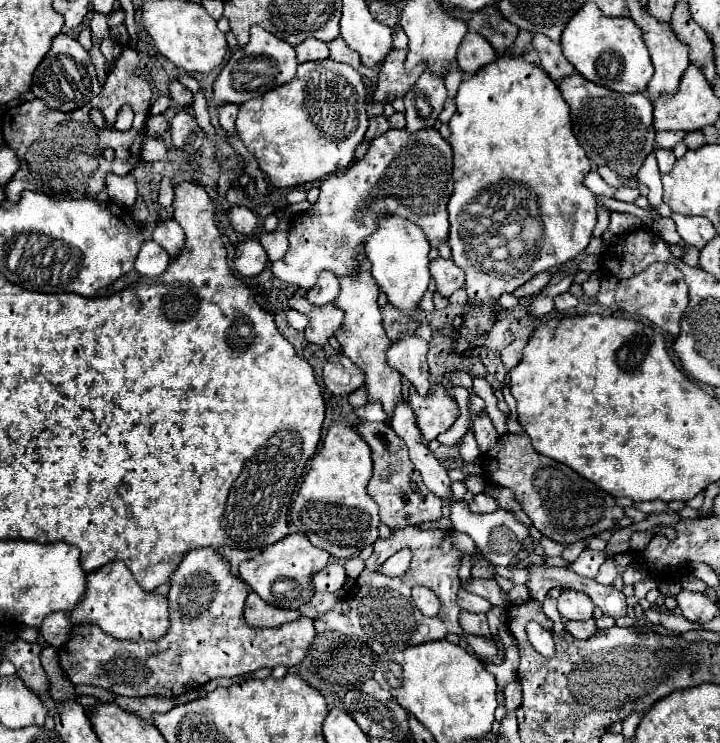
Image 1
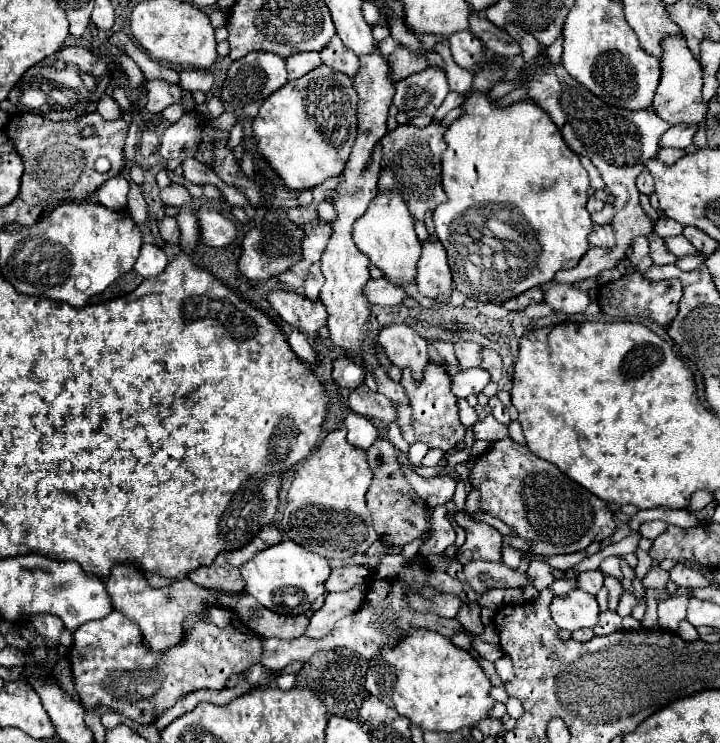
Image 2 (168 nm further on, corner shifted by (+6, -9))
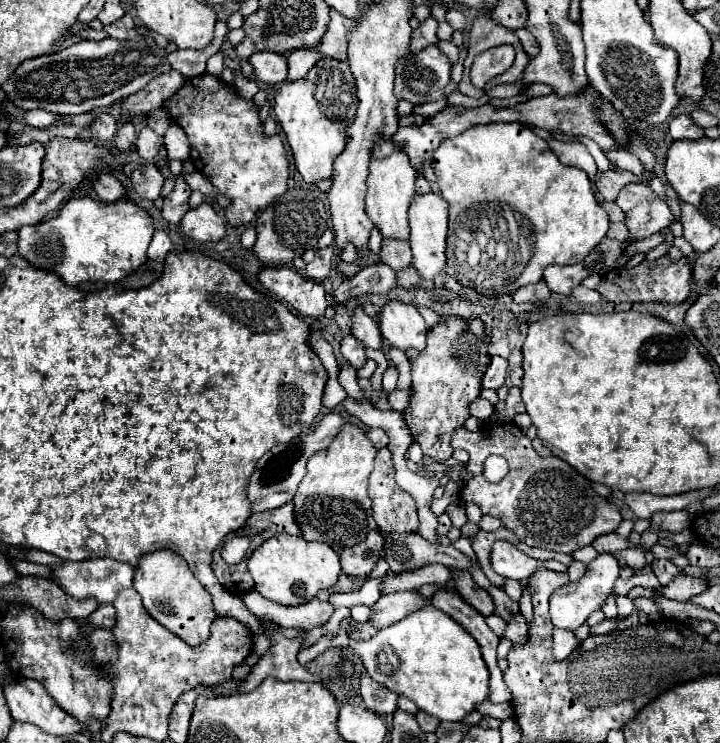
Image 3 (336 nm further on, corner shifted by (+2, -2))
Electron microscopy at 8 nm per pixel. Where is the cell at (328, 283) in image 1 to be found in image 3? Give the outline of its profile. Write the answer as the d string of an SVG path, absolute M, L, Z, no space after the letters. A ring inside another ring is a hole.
M328 245L324 249L318 249L314 255L314 261L306 265L306 275L314 281L322 281L334 267L336 263L336 247Z

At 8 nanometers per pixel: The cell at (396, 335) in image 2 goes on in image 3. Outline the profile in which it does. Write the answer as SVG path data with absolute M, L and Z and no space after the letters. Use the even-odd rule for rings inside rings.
M398 299L388 301L380 311L378 325L380 325L382 337L390 345L394 345L402 351L406 351L406 349L422 351L422 347L426 347L428 327L414 305L402 303Z

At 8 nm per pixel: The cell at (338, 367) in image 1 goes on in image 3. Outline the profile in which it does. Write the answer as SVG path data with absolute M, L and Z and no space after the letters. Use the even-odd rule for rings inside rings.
M352 333L344 335L344 339L342 339L342 357L344 357L346 361L350 361L350 365L352 365L354 369L360 369L360 367L368 361L362 343L358 343L358 339L354 339Z

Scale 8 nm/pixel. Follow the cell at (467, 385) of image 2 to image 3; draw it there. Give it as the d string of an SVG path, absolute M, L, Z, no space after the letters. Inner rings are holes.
M494 355L490 361L490 367L482 379L482 387L484 389L500 389L506 379L506 369L508 369L508 361Z

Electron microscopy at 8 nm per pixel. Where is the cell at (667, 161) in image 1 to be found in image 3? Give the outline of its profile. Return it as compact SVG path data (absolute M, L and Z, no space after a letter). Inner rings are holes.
M688 115L674 117L670 121L670 125L668 125L668 131L670 131L670 135L672 135L674 141L676 139L700 139L700 137L704 137L704 129L698 127L692 121L692 117L688 117Z

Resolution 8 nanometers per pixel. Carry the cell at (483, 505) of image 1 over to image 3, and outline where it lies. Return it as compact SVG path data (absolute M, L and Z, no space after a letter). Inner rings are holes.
M496 541L492 547L492 569L506 577L521 581L528 579L538 567L566 573L567 567L557 560L539 561L524 555L522 551L512 547L508 541Z

